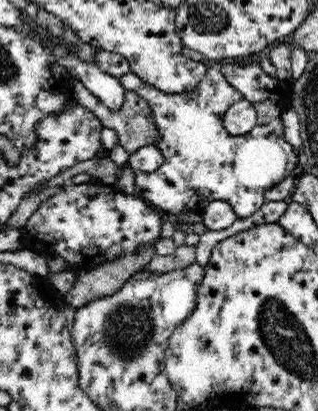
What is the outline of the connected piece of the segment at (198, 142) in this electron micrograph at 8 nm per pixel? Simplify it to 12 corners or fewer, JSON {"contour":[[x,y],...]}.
{"contour":[[214,64],[195,90],[118,80],[151,107],[164,163],[134,171],[162,214],[226,200],[238,218],[301,162],[281,116],[247,135]]}

